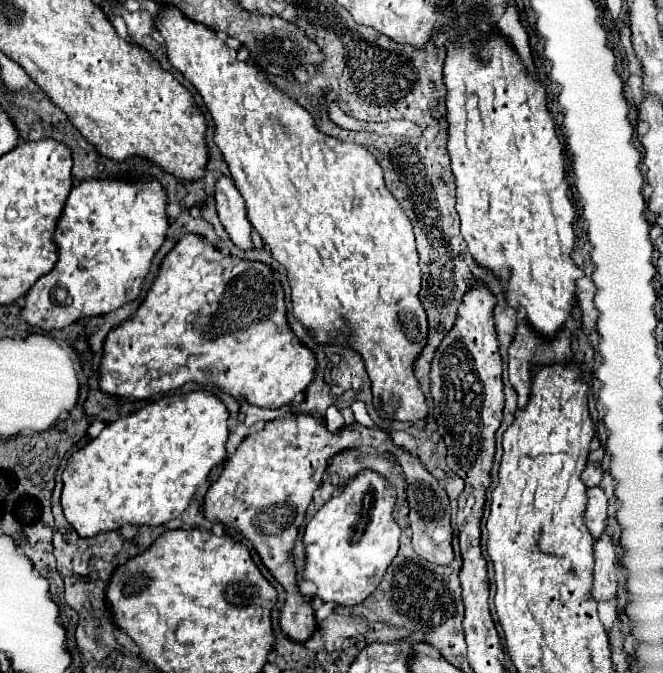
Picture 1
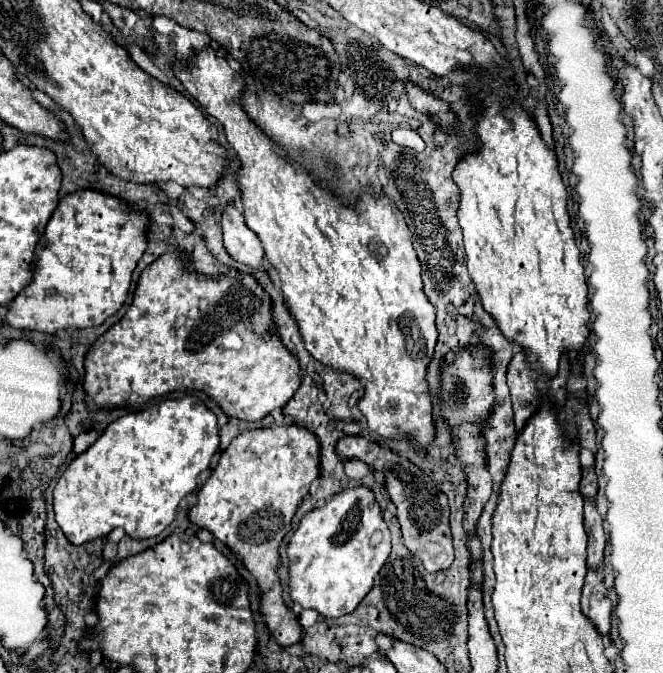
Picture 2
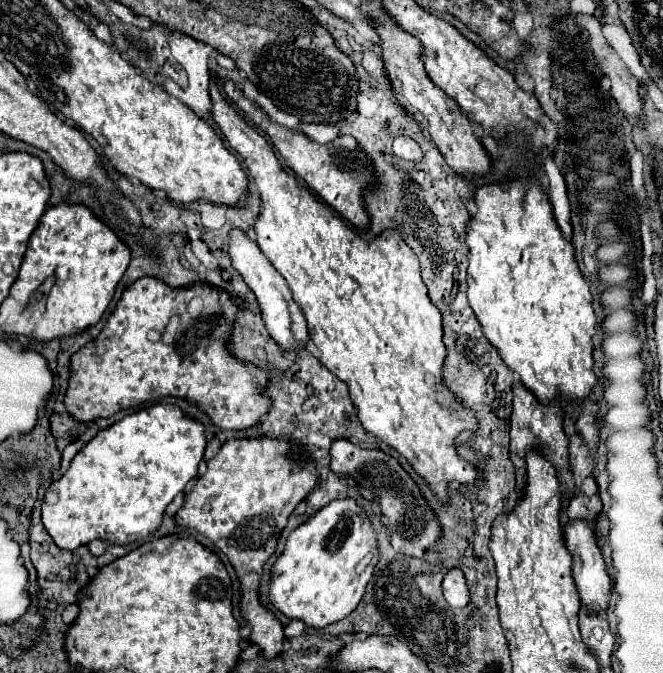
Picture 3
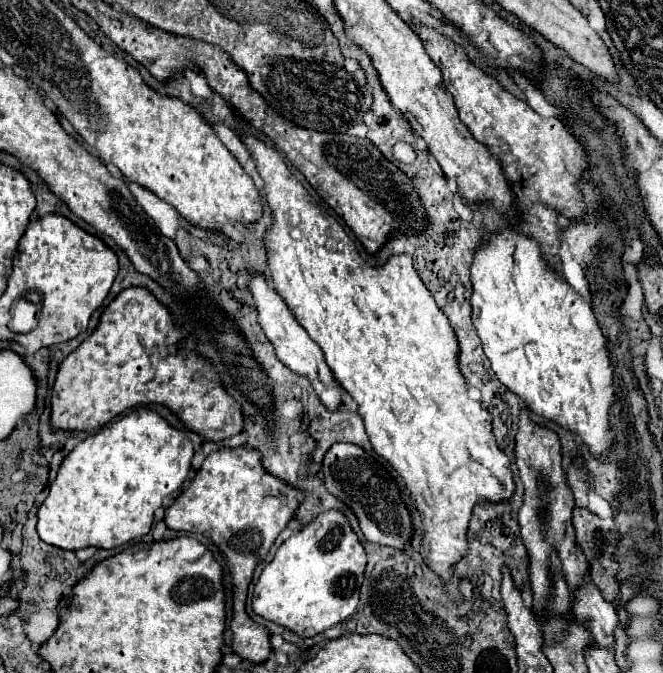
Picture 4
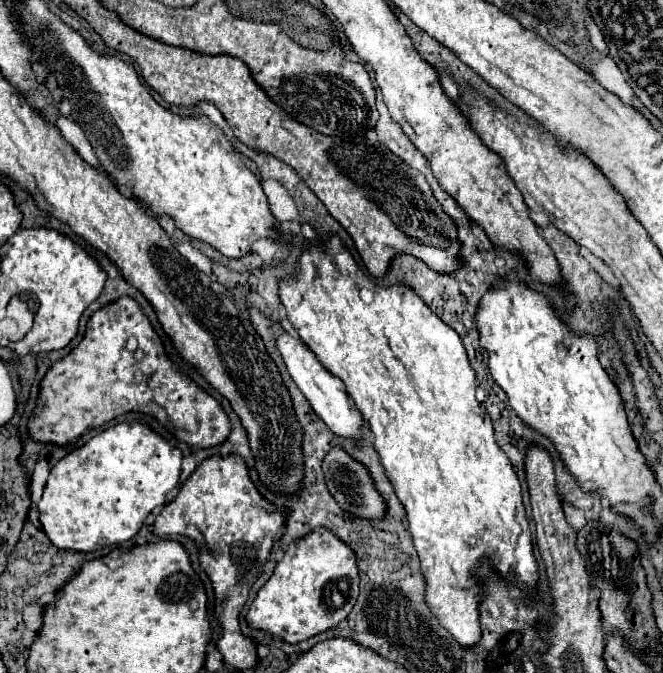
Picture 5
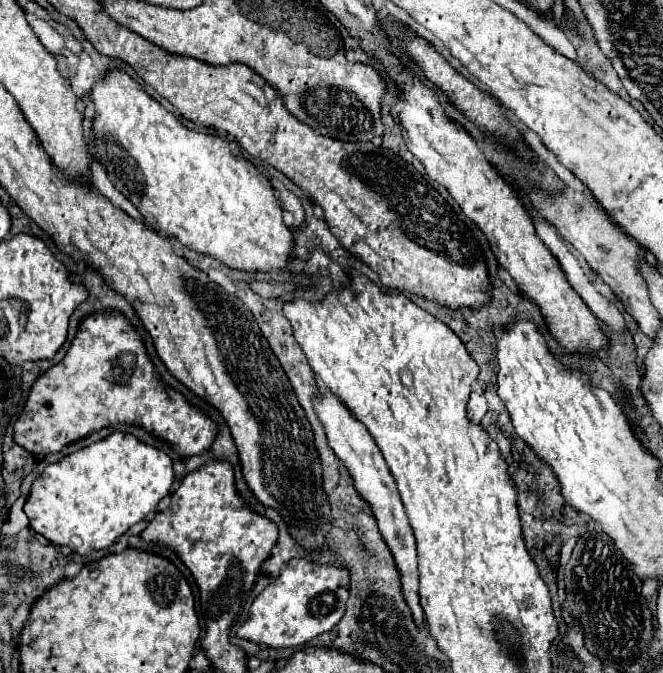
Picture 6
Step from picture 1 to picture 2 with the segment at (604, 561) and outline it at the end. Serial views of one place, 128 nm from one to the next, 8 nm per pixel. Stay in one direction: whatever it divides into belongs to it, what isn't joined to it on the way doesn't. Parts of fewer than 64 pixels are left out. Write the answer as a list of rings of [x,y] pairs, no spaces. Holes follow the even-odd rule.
[[[588,570],[584,592],[582,592],[582,608],[584,608],[584,614],[590,616],[590,620],[594,620],[596,628],[602,634],[610,632],[612,600],[608,598],[604,576],[598,570]]]

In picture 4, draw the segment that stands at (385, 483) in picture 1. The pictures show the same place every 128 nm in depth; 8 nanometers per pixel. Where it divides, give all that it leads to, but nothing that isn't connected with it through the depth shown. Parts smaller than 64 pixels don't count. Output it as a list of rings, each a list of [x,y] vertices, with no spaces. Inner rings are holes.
[[[326,510],[282,542],[274,560],[264,566],[256,582],[252,608],[266,620],[310,638],[344,622],[356,610],[364,568],[366,552],[350,520],[342,510]]]

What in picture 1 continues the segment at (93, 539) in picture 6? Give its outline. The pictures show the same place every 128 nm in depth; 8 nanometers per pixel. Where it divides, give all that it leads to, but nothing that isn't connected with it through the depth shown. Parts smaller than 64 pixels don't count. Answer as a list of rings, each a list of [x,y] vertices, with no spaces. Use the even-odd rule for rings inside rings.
[[[196,390],[186,392],[182,400],[170,402],[162,398],[150,402],[126,418],[118,418],[106,424],[100,436],[96,436],[70,456],[64,468],[64,516],[84,538],[96,536],[98,532],[106,530],[118,530],[124,524],[160,526],[168,520],[178,518],[194,500],[196,490],[208,480],[210,470],[226,460],[228,418],[230,412],[218,396],[208,390]]]

